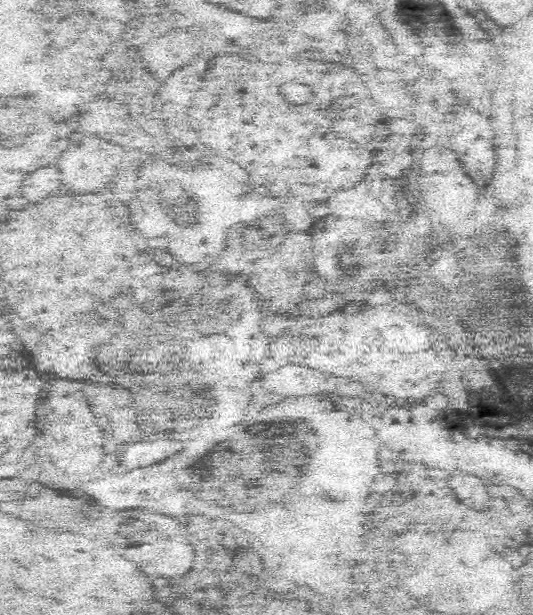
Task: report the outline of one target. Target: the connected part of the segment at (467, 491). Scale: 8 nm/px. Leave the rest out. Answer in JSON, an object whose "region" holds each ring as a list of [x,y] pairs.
{"region":[[[453,473],[450,475],[453,493],[472,509],[483,510],[493,505],[492,485],[475,477],[472,473]]]}

